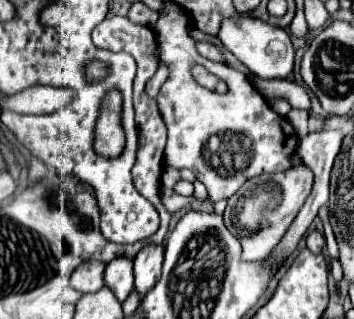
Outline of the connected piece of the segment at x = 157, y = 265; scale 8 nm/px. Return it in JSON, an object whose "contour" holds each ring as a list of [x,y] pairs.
{"contour":[[[163,244],[161,246],[145,246],[133,262],[133,274],[135,274],[135,290],[139,292],[139,298],[143,300],[143,294],[159,282],[159,270],[163,264]]]}

